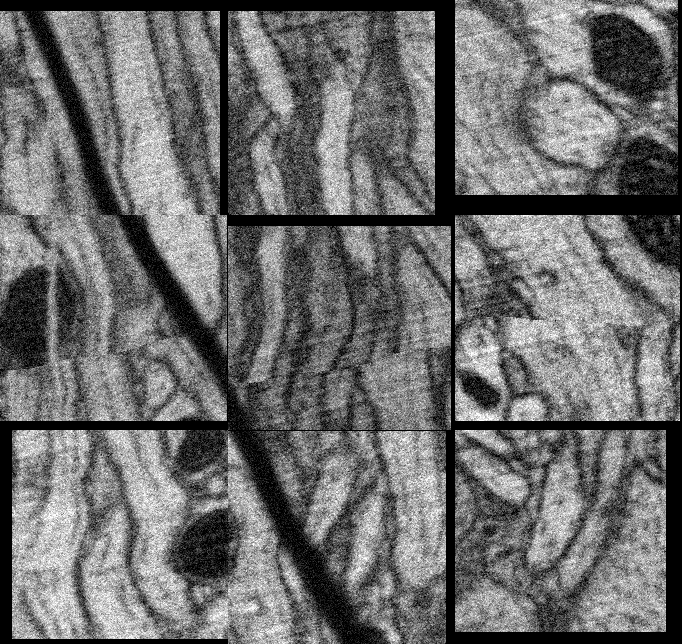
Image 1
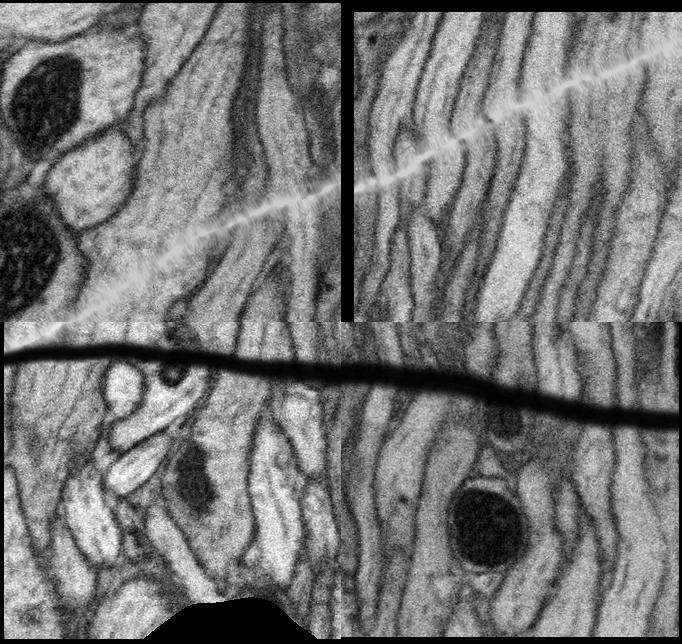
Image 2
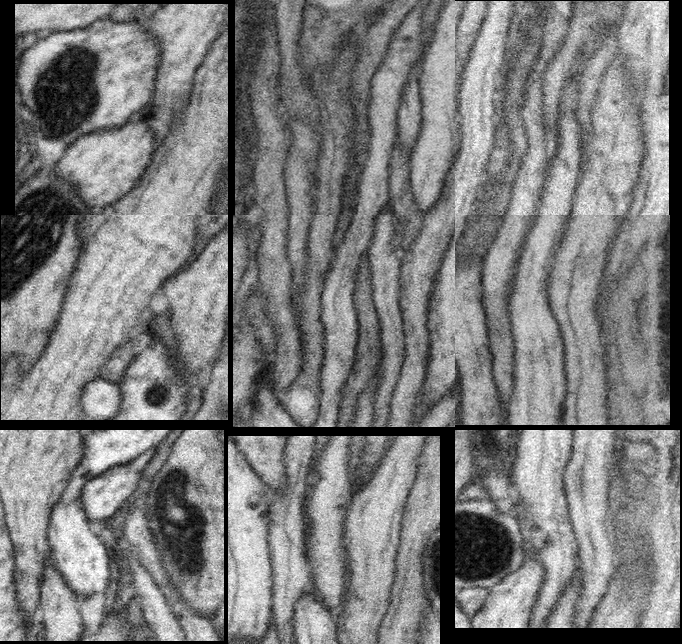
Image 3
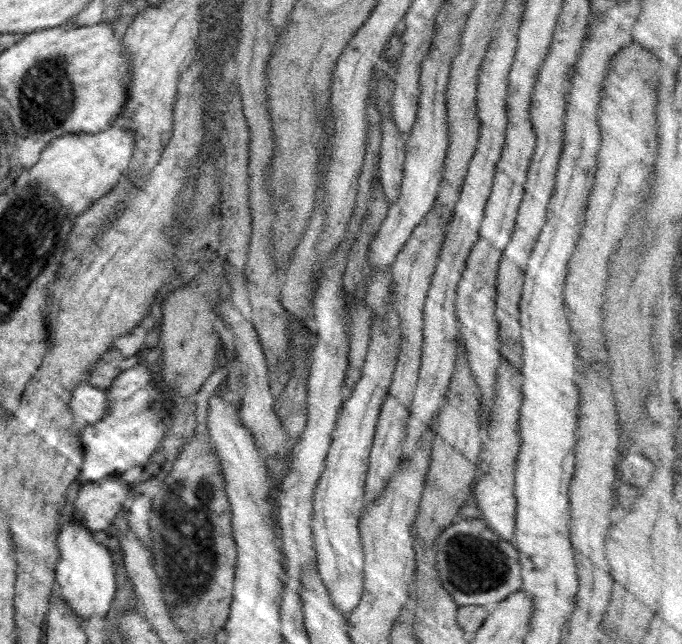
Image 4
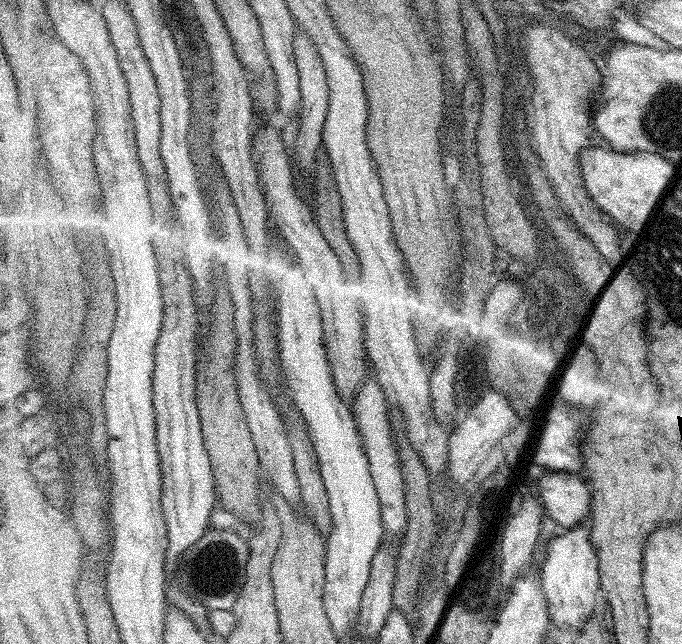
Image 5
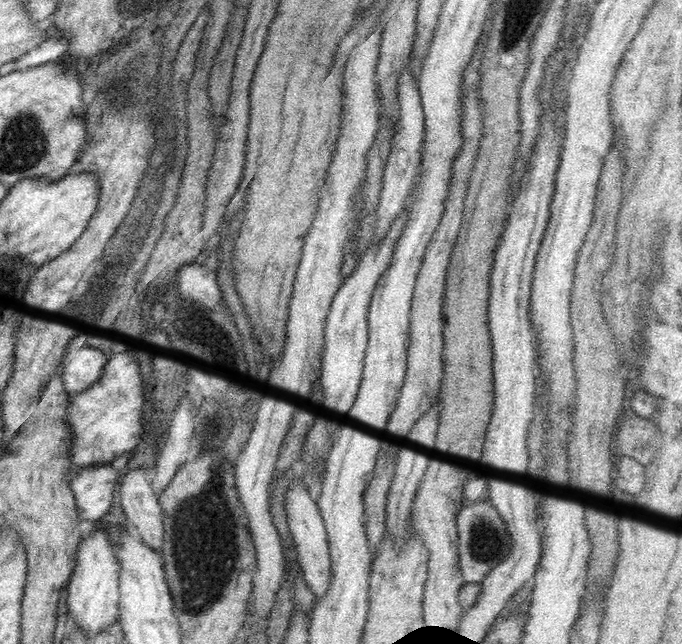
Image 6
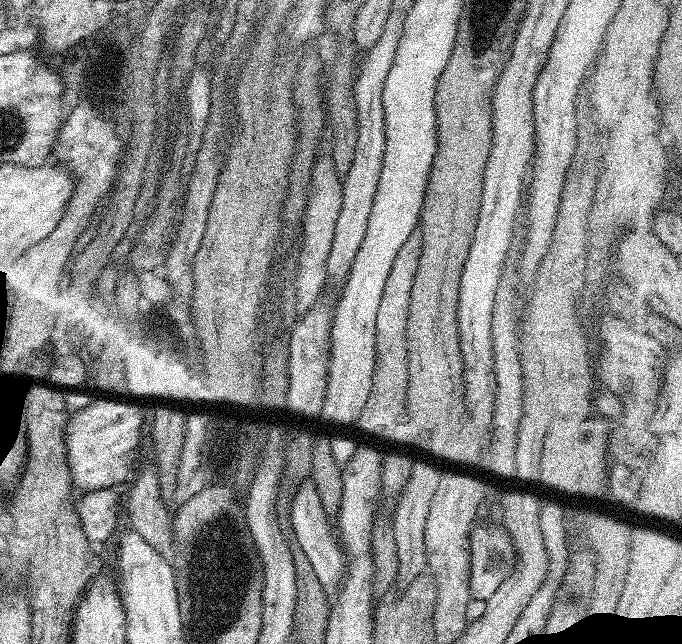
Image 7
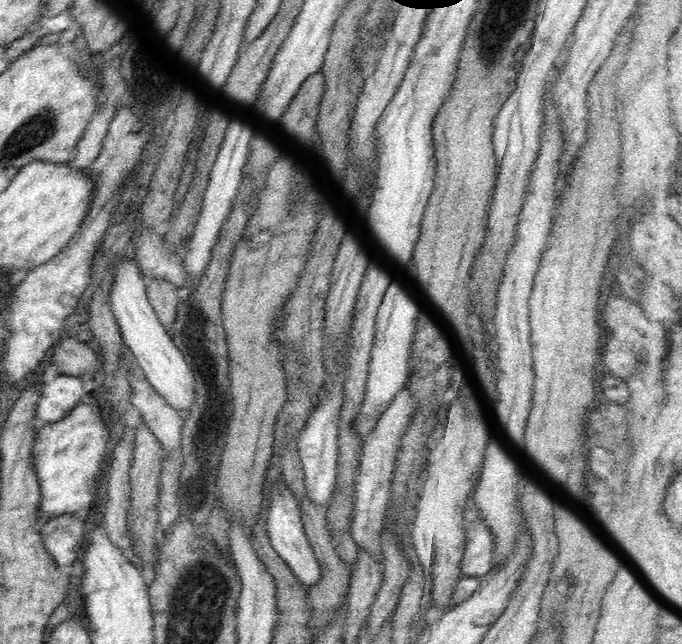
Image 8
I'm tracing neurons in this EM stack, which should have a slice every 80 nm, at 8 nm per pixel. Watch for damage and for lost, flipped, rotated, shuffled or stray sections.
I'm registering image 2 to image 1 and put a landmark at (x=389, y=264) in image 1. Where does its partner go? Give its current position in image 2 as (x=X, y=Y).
(x=304, y=267)

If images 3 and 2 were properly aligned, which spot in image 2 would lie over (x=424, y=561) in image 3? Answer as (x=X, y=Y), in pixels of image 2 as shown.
(x=446, y=521)

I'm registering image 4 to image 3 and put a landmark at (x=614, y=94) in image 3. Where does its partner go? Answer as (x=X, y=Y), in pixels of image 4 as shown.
(x=627, y=93)

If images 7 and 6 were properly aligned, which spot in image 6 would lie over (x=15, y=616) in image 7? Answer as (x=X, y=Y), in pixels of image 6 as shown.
(x=3, y=597)

